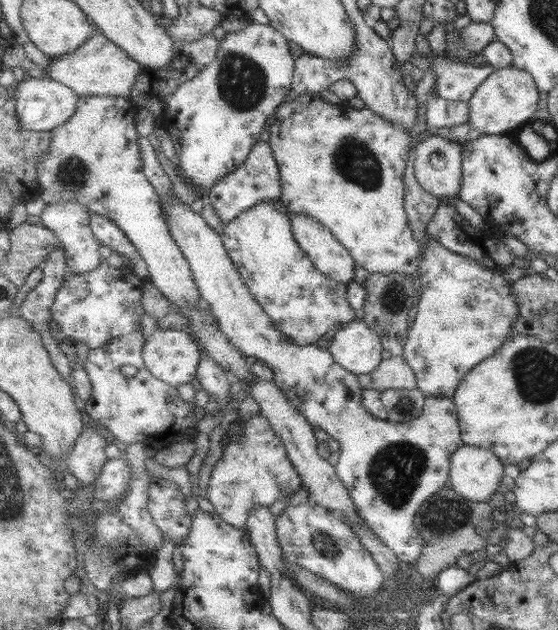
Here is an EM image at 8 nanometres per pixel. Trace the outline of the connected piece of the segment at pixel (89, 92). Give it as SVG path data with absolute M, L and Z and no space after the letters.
M96 32L94 37L77 51L50 59L51 63L49 59L43 60L50 64L46 71L48 77L71 87L80 97L105 96L131 99L136 83L146 71L141 63L102 32Z

